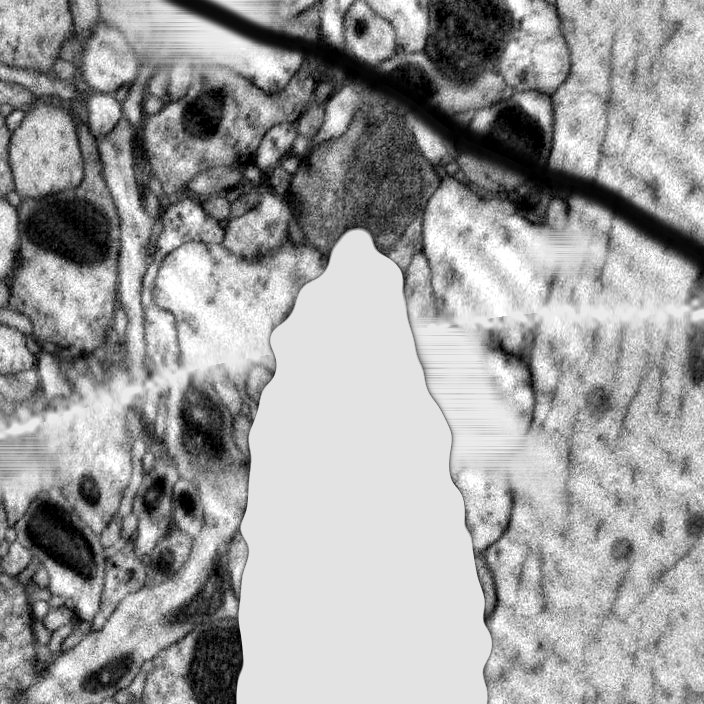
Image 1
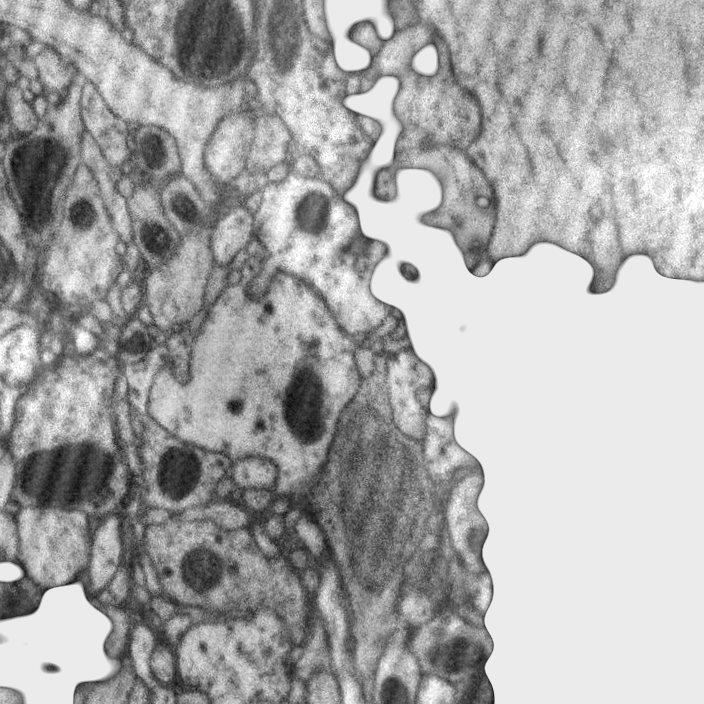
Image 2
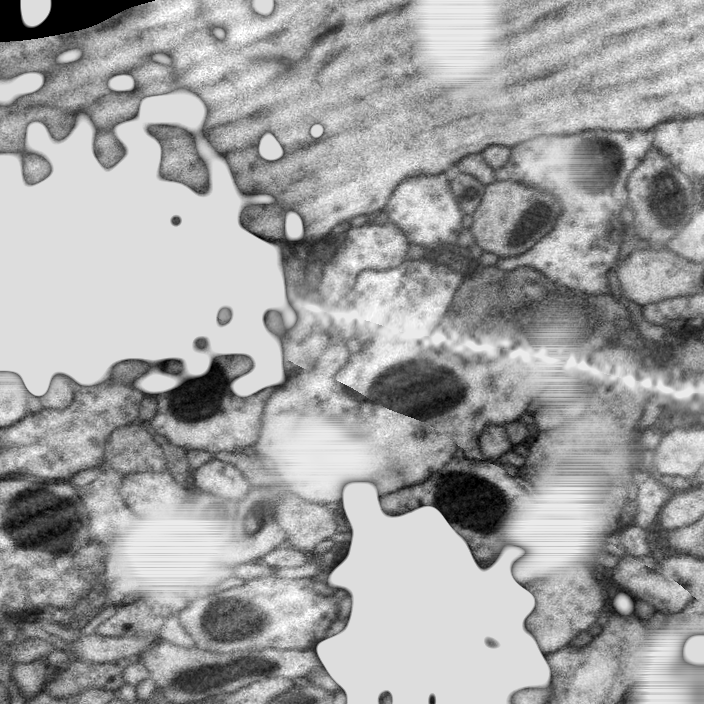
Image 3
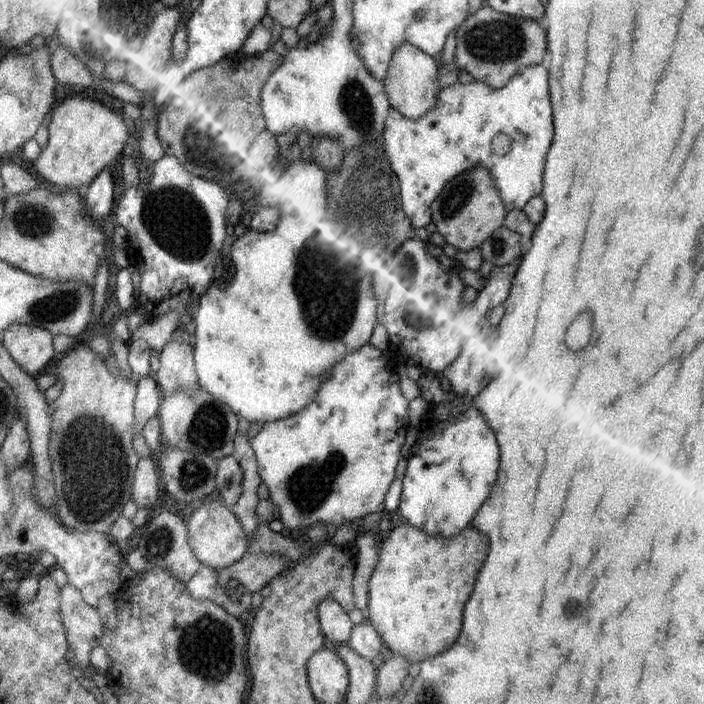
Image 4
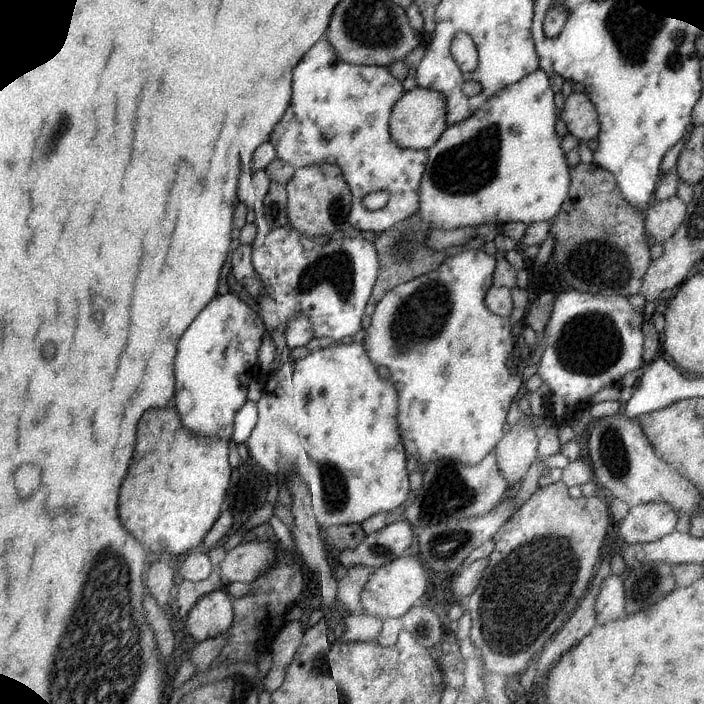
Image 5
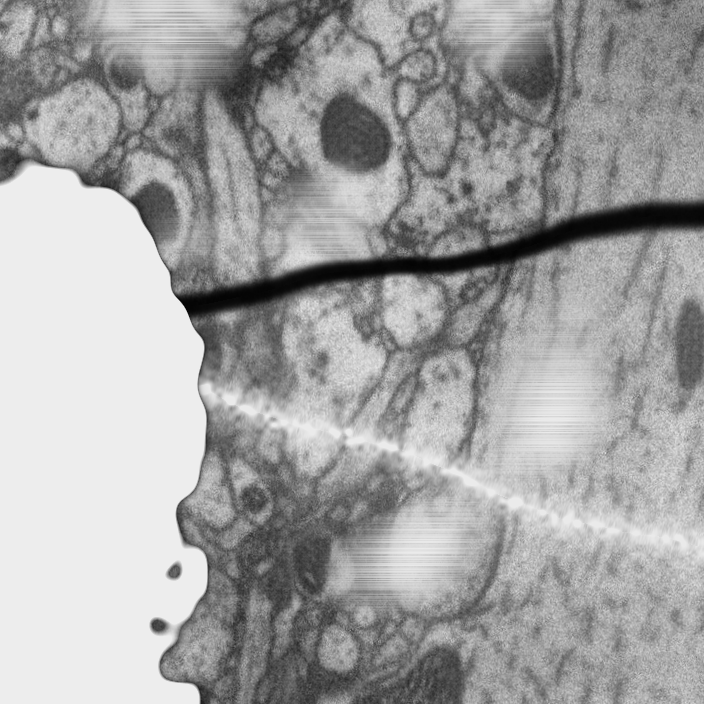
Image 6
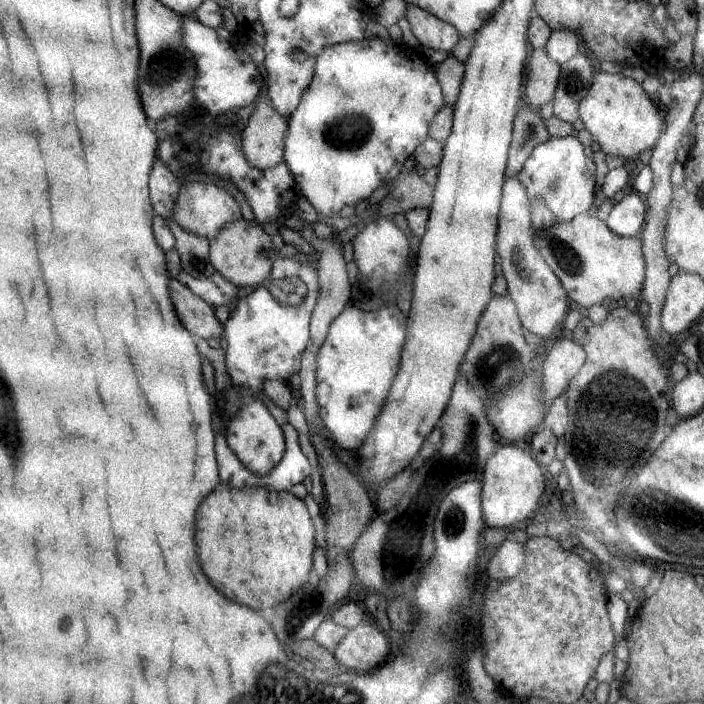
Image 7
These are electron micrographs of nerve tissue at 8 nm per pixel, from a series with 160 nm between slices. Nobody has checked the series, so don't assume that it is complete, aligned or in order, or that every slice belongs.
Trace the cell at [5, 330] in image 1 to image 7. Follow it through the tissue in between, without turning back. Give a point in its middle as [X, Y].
[684, 299]

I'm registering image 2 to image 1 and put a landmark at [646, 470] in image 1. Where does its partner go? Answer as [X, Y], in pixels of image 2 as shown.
[630, 222]

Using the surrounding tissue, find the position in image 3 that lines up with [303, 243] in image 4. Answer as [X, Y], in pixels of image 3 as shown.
[470, 403]

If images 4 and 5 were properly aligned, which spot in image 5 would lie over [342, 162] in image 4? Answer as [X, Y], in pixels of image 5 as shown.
[454, 212]

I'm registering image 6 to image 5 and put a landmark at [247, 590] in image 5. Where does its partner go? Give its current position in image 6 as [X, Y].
[311, 615]

